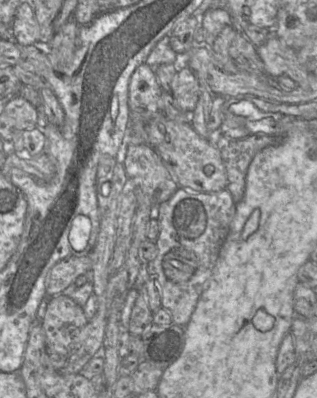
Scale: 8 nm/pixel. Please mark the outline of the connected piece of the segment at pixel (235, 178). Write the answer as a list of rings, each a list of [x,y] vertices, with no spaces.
[[[216,134],[214,142],[221,152],[228,178],[227,189],[235,203],[241,201],[245,194],[247,170],[255,155],[268,146],[279,145],[283,138],[250,135],[234,140]]]

